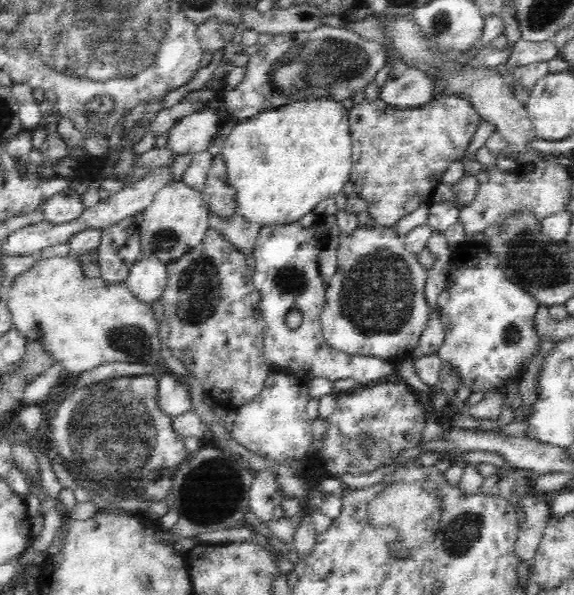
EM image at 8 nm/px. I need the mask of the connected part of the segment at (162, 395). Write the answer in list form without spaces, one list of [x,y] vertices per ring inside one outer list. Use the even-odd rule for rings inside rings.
[[[168,373],[158,376],[154,401],[158,415],[168,418],[178,416],[191,407],[188,386]]]

